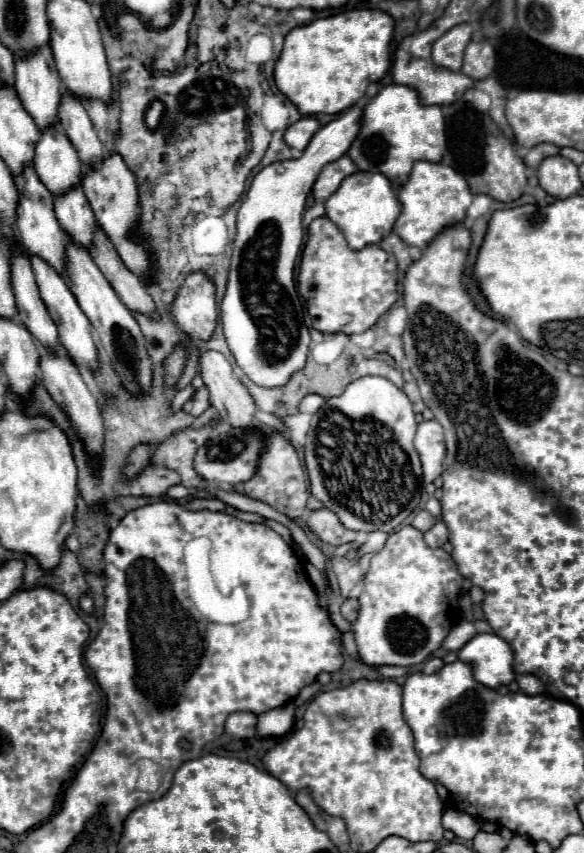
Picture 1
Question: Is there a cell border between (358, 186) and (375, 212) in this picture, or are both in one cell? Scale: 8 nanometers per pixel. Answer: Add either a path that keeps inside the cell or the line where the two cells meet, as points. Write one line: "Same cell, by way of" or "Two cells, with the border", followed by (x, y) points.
Same cell, by way of (364, 201)

